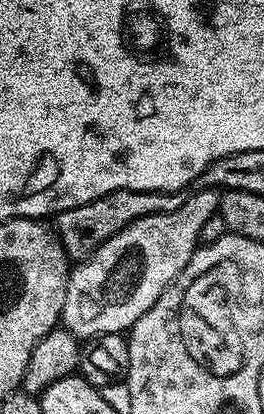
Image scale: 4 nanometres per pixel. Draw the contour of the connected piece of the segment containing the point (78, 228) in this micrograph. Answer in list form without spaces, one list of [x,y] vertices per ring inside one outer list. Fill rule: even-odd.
[[[118,190],[109,192],[89,204],[81,204],[77,208],[69,208],[61,212],[53,222],[54,229],[63,241],[68,255],[72,259],[82,260],[96,250],[105,240],[109,240],[121,228],[125,228],[133,220],[144,218],[150,214],[177,212],[181,204],[185,204],[187,190],[173,192],[153,192],[152,190]]]

